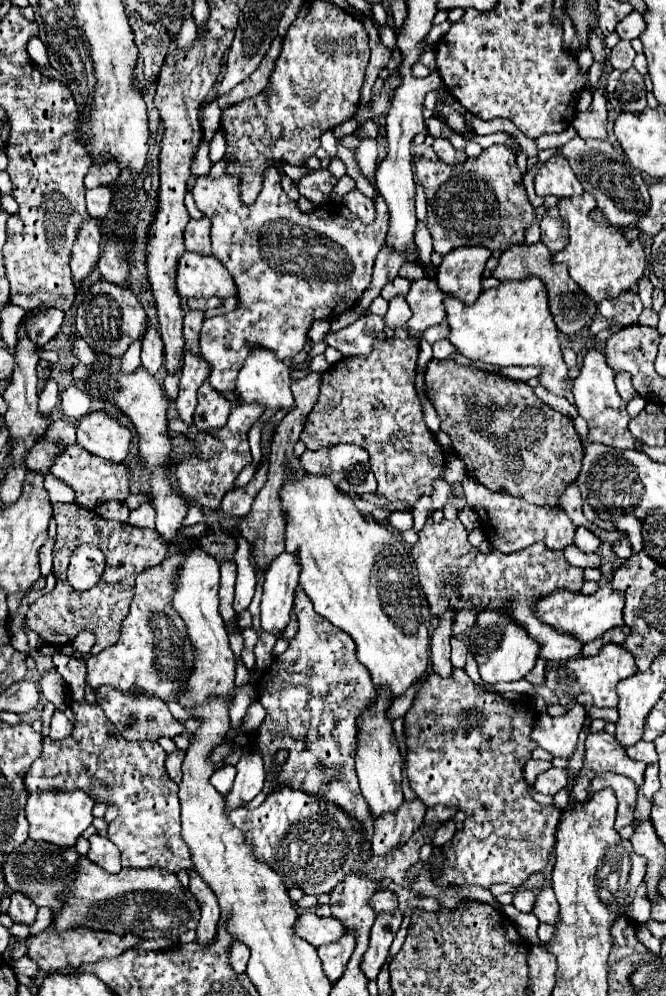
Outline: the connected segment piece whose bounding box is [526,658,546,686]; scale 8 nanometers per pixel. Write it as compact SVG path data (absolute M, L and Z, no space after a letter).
M538 658L538 664L534 666L534 670L526 676L526 680L530 684L544 684L544 670L546 670L546 660L544 658Z

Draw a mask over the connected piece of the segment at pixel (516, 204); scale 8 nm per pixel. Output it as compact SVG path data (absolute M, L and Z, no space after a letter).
M426 144L414 146L412 156L414 156L414 166L416 166L416 176L426 190L426 200L428 200L426 224L432 234L436 252L444 256L452 248L460 248L460 246L486 246L490 250L504 252L510 246L524 244L524 230L534 220L534 208L530 206L526 198L526 190L522 186L522 172L516 166L514 150L502 144L492 144L484 148L480 156L468 158L466 162L460 162L458 166L448 166L446 162L442 162L436 156L434 148Z

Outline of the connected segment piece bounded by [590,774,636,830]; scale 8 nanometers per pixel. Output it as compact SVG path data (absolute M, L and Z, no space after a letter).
M602 774L600 778L594 780L590 794L594 794L598 788L606 788L606 786L610 786L618 798L616 830L626 824L632 824L634 822L634 796L636 796L634 782L622 774Z

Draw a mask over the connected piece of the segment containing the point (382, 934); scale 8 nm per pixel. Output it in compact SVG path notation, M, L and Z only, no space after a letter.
M396 908L394 912L378 912L372 932L370 932L370 946L364 954L364 964L362 970L366 974L368 980L374 980L382 968L382 964L386 962L388 950L392 946L392 940L402 924L402 910Z

